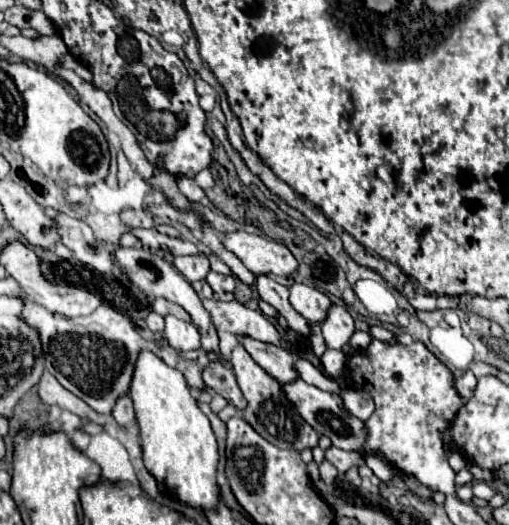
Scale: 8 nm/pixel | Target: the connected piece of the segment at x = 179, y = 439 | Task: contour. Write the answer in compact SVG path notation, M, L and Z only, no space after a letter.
M142 349L134 365L130 397L134 401L140 445L148 471L152 471L152 475L156 475L156 479L184 503L194 507L216 507L218 445L208 417L190 395L184 375L168 367L156 353Z

